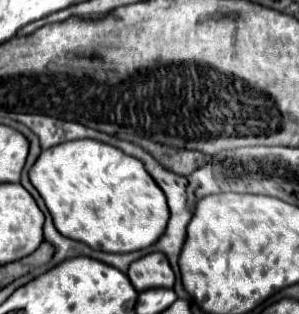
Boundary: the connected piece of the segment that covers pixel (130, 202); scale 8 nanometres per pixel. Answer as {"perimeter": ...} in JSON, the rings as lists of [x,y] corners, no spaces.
{"perimeter":[[[77,139],[43,151],[31,167],[29,179],[41,193],[57,231],[61,231],[69,239],[87,243],[91,249],[107,253],[131,253],[145,249],[161,237],[169,221],[167,197],[163,189],[155,185],[155,179],[147,173],[145,163],[123,153],[117,147],[95,139]]]}

